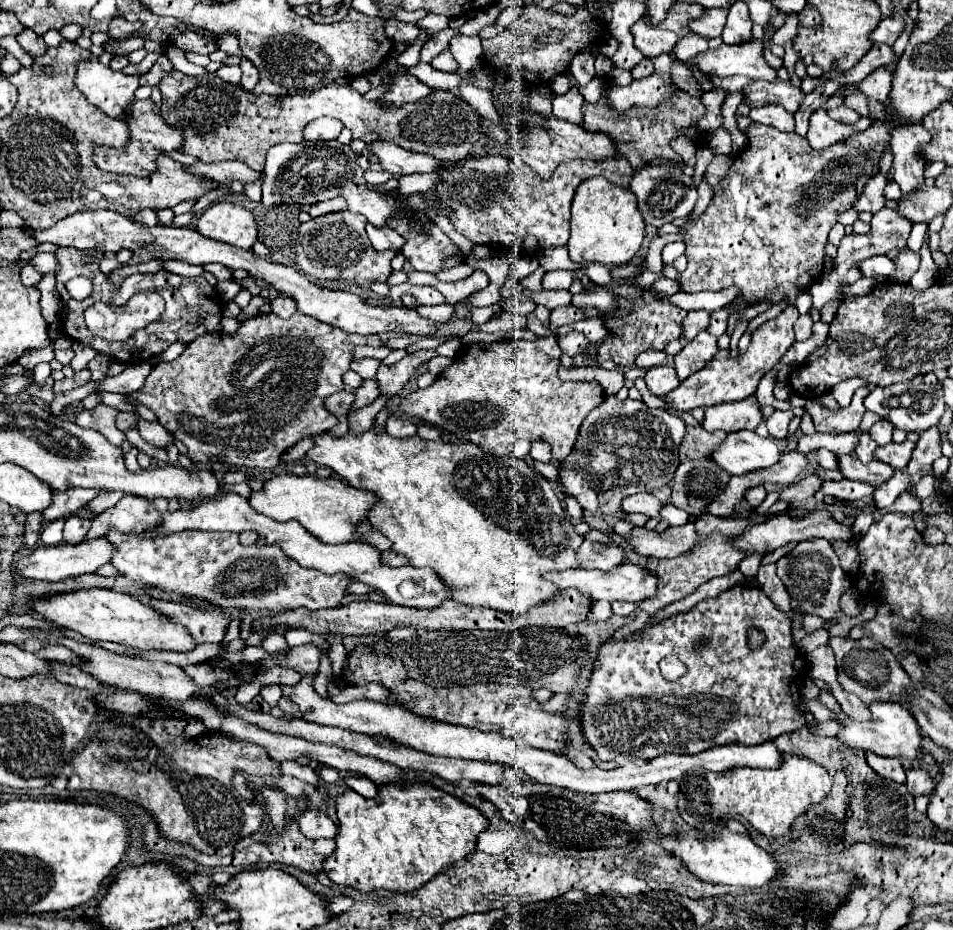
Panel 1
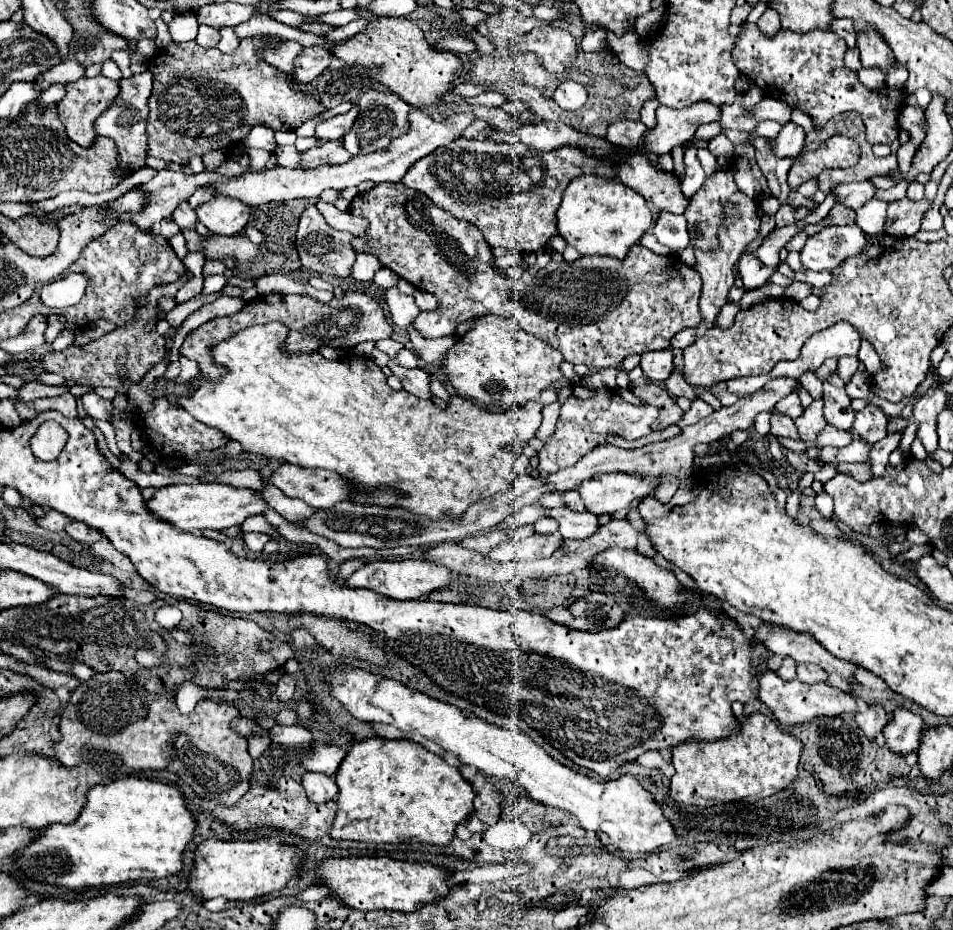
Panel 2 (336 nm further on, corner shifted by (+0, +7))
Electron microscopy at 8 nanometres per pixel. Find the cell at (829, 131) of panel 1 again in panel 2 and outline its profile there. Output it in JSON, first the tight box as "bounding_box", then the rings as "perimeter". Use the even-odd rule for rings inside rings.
{"bounding_box":[770,123,804,159],"perimeter":[[[788,123],[782,127],[782,131],[778,133],[776,139],[772,139],[770,143],[770,149],[772,153],[782,159],[782,157],[790,157],[790,159],[796,159],[800,153],[802,153],[802,145],[804,145],[804,131],[802,127],[794,125],[794,123]]]}

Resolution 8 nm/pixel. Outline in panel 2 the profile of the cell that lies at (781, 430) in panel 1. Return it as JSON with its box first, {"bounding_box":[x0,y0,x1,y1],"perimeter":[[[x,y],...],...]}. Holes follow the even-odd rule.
{"bounding_box":[774,391,804,419],"perimeter":[[[796,391],[790,393],[790,395],[786,395],[782,401],[778,401],[774,409],[776,409],[778,413],[784,413],[784,415],[792,417],[792,419],[796,419],[798,415],[802,415],[802,411],[804,411],[802,405],[800,405],[800,397],[798,397]]]}

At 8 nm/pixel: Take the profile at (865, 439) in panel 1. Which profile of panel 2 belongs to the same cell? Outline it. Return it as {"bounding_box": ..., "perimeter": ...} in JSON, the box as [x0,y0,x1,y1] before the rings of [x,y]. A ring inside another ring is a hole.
{"bounding_box":[824,383,854,429],"perimeter":[[[824,383],[824,419],[838,429],[852,429],[854,411],[850,407],[850,399],[844,389]]]}

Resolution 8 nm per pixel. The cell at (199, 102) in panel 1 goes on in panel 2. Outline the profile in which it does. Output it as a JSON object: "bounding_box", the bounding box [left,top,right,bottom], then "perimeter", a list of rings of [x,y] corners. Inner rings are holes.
{"bounding_box":[146,37,324,163],"perimeter":[[[252,37],[242,39],[240,45],[236,47],[236,51],[230,53],[230,55],[220,53],[216,47],[214,47],[214,49],[204,49],[204,47],[200,47],[200,45],[194,43],[194,41],[188,41],[188,43],[170,43],[170,45],[168,45],[166,49],[162,49],[158,55],[154,55],[152,59],[148,59],[146,69],[152,73],[152,79],[154,79],[154,89],[152,89],[152,95],[150,95],[150,99],[148,99],[148,107],[150,107],[150,117],[148,117],[148,145],[150,145],[150,149],[148,149],[148,155],[150,155],[150,157],[164,159],[164,161],[182,163],[182,161],[192,159],[194,155],[204,155],[204,153],[208,153],[208,151],[212,151],[212,149],[234,149],[236,145],[240,145],[240,143],[248,137],[248,133],[250,133],[250,129],[252,129],[254,125],[268,125],[268,127],[272,127],[274,131],[290,131],[290,129],[296,129],[296,127],[300,127],[302,123],[314,119],[316,115],[320,115],[320,113],[324,111],[324,107],[318,105],[318,101],[316,101],[312,95],[308,95],[308,93],[296,93],[296,91],[288,85],[286,75],[282,75],[278,69],[274,69],[272,65],[268,65],[264,59],[258,59],[258,57],[256,57],[256,53],[254,53],[254,39],[252,39]]]}

